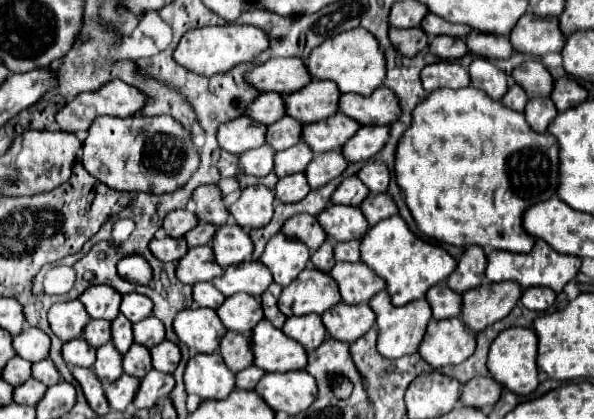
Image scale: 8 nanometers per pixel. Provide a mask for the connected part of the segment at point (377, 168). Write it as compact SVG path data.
M368 161L356 175L370 189L370 193L384 193L390 183L390 173L380 161Z

